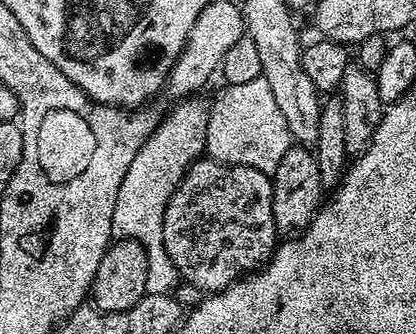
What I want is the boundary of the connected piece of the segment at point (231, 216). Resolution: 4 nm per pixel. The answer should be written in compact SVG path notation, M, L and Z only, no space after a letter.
M200 157L191 164L191 167L183 174L183 179L177 185L177 189L169 197L169 201L165 205L165 213L163 214L163 244L165 245L165 253L169 253L169 261L173 261L180 280L184 284L187 282L189 286L203 291L199 293L224 291L226 287L233 285L237 280L242 279L244 275L249 275L252 271L259 270L270 259L277 246L271 180L272 176L268 172L258 171L252 167L233 165L232 163L218 163L216 159L210 157Z

